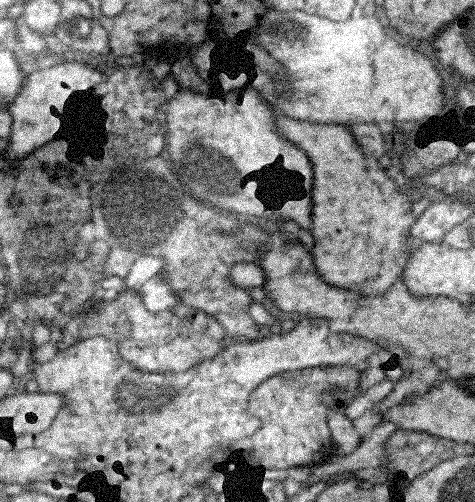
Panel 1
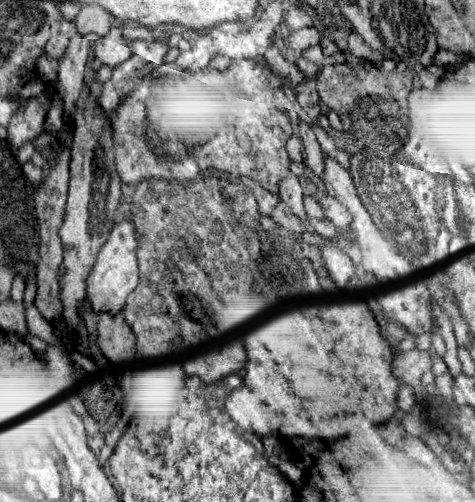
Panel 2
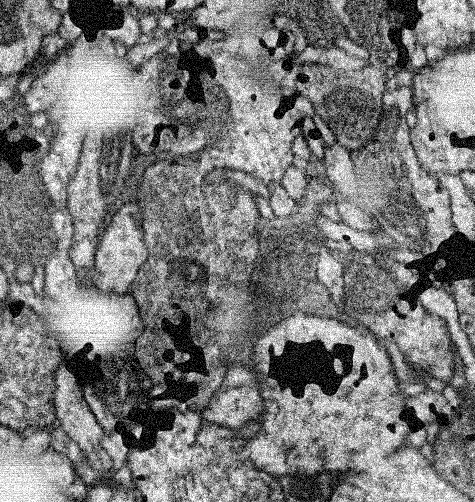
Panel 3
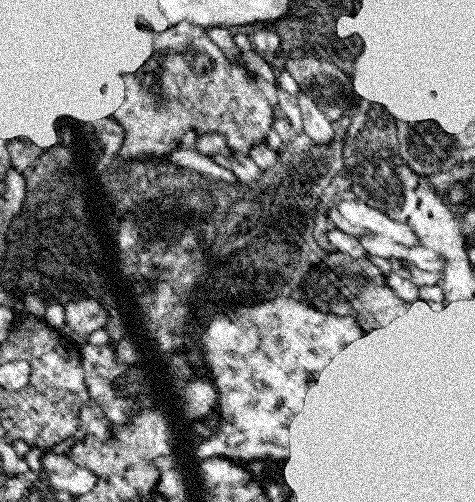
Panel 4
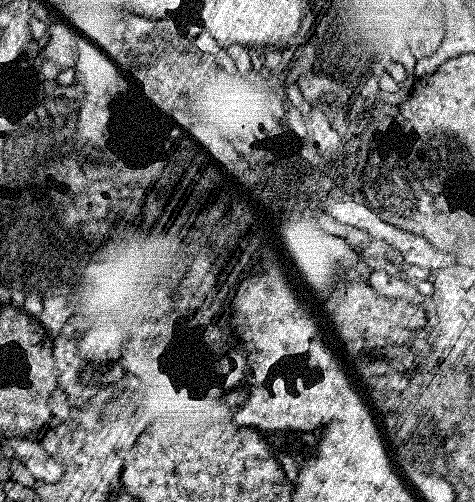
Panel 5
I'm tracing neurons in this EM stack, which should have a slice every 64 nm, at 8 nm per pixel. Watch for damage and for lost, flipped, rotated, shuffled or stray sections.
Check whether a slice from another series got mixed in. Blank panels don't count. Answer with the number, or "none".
1

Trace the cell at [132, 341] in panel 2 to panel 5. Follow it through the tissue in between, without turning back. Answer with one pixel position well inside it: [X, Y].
[102, 343]

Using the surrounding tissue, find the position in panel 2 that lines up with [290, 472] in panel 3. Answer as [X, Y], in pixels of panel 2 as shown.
[267, 429]

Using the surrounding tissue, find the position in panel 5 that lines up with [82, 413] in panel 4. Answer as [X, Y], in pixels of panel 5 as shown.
[55, 402]

